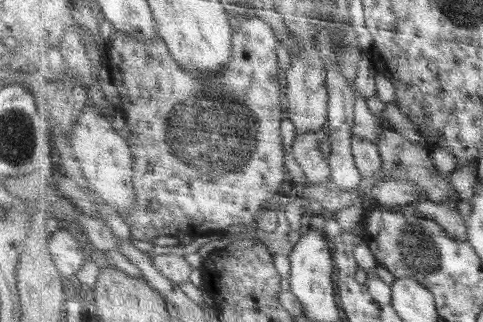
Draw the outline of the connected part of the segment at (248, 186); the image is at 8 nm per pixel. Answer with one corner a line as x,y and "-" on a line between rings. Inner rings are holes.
253,16
249,22
243,19
239,30
235,30
235,52
229,68
221,78
211,78
207,82
191,76
171,54
160,35
149,44
139,42
127,33
118,33
114,37
106,59
114,84
121,93
119,102
125,105
126,124
131,130
128,144
136,159
136,207
124,218
135,239
152,241
157,236
220,236
229,226
243,224
248,227
266,203
272,204
280,199
279,188
289,179
281,134
286,102
281,102
281,62
277,52
280,40
275,34
274,27
263,18
-
203,90
211,90
211,102
203,102

